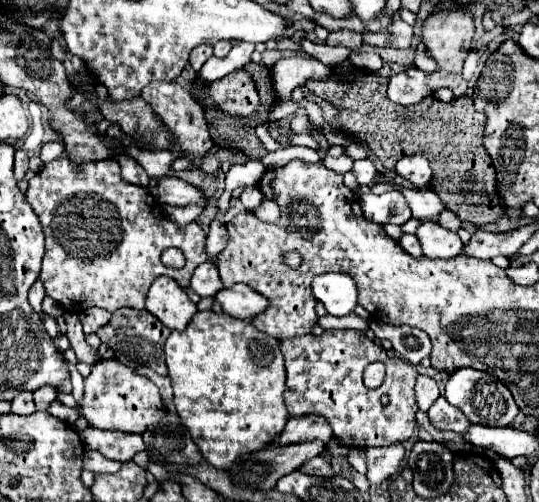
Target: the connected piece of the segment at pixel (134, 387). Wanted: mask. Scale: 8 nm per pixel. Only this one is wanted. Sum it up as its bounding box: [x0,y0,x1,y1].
[82,358,166,434]

